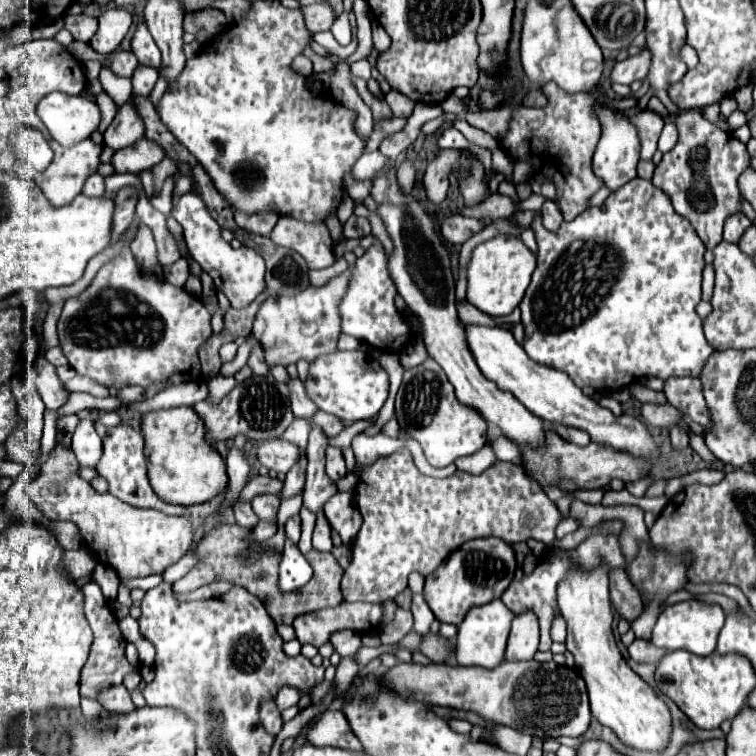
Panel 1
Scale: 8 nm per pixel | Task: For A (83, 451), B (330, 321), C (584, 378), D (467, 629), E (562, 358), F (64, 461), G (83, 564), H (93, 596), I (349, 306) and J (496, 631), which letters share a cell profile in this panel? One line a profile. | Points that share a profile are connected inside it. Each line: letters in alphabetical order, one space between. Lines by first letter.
A
B
C E
D J
F
G
H
I

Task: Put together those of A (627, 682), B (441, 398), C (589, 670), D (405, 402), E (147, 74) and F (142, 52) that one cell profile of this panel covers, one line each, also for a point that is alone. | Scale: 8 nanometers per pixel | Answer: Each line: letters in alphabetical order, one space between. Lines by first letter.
A C
B D
E
F

